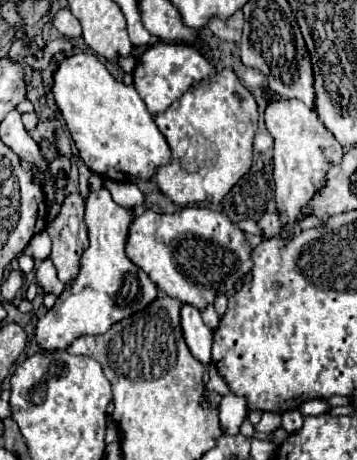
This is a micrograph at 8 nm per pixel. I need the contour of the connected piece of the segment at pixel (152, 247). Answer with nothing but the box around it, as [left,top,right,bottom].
[127,207,251,311]

